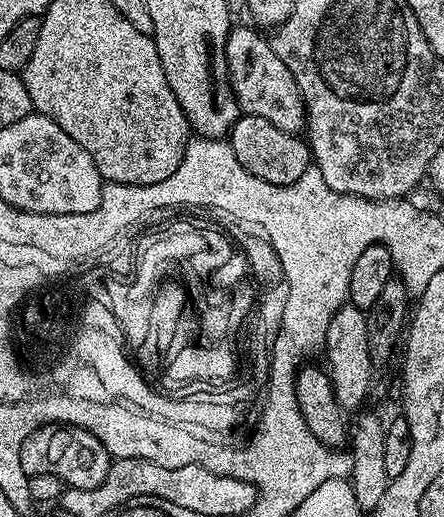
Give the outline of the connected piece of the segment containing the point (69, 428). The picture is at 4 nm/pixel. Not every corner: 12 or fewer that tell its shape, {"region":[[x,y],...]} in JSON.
{"region":[[45,425],[24,439],[27,477],[100,487],[110,452],[86,429]]}

